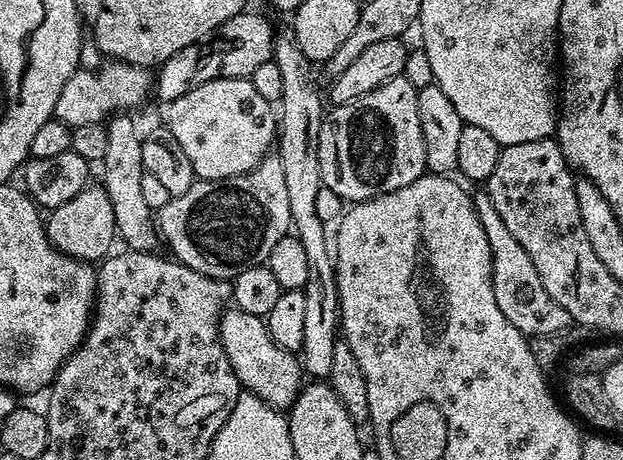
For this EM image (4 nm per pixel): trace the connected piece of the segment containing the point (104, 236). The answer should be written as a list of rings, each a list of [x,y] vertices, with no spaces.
[[[89,184],[82,188],[76,196],[66,200],[58,209],[51,211],[46,218],[48,239],[56,247],[72,258],[79,258],[89,264],[99,263],[109,257],[113,249],[112,241],[117,241],[114,207],[110,204],[110,196],[103,185]]]

